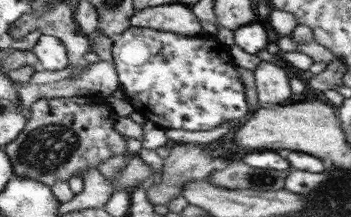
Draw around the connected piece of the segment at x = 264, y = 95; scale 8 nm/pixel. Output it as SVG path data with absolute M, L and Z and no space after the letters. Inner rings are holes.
M260 61L252 72L260 106L280 105L291 96L288 85L290 74L281 67Z

